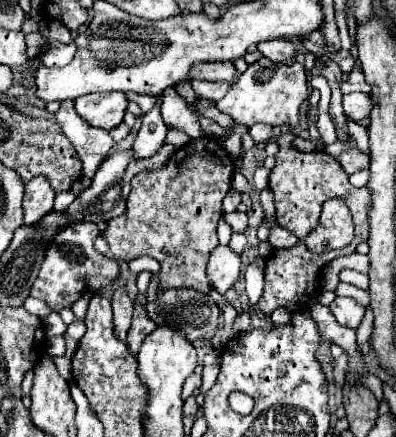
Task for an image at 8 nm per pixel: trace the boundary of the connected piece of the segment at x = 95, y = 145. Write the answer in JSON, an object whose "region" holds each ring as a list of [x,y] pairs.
{"region":[[[65,101],[61,103],[61,109],[55,113],[57,123],[61,125],[63,133],[69,137],[71,145],[75,147],[81,165],[83,165],[83,175],[91,179],[97,171],[97,165],[105,159],[109,149],[113,147],[113,139],[107,131],[91,129],[87,121],[81,121],[81,117],[75,113],[73,103]]]}

